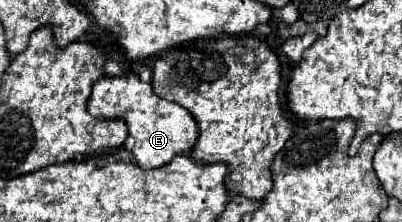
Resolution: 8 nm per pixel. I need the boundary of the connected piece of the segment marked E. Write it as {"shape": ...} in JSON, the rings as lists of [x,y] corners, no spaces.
{"shape":[[[123,73],[115,77],[101,77],[93,83],[91,97],[87,101],[87,111],[93,117],[121,119],[129,127],[129,135],[135,137],[133,155],[141,169],[155,169],[169,163],[175,155],[189,153],[197,141],[197,123],[191,113],[177,103],[157,97],[151,83],[139,81],[135,73]]]}

